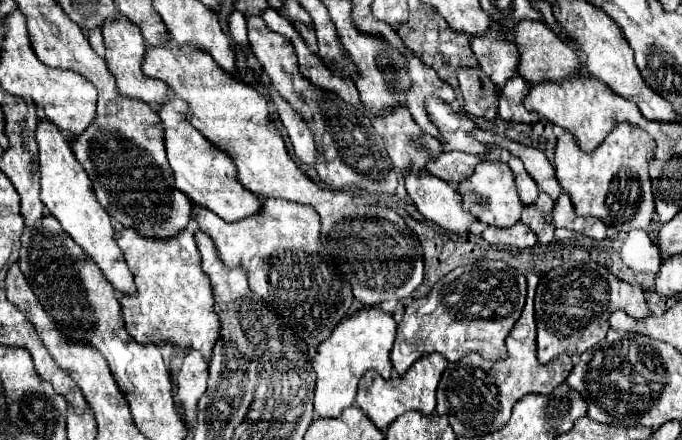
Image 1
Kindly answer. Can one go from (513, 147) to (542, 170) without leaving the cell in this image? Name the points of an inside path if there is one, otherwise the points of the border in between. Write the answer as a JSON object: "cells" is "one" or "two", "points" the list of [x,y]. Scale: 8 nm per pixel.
{"cells":"one","points":[[530,154]]}

